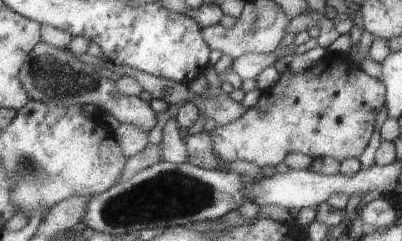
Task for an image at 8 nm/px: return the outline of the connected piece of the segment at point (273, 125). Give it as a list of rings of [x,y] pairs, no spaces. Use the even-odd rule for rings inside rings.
[[[326,51],[317,62],[302,72],[279,74],[277,82],[268,91],[261,92],[258,101],[234,121],[209,131],[212,134],[213,154],[218,159],[231,162],[244,160],[255,163],[259,168],[275,167],[286,153],[298,152],[308,155],[312,160],[332,157],[341,162],[346,158],[357,158],[366,147],[373,132],[374,117],[385,103],[385,85],[364,73],[354,64],[349,55]]]

